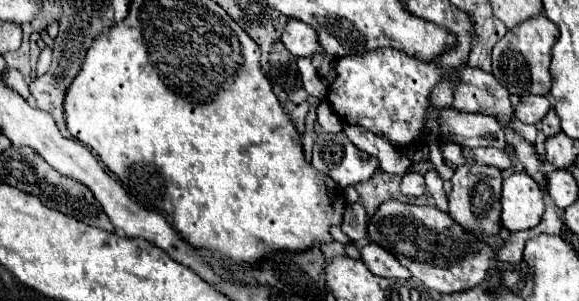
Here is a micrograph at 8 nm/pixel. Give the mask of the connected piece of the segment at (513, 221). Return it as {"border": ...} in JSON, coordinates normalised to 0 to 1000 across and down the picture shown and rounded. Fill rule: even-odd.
{"border":[[[889,571],[869,598],[865,744],[876,764],[914,764],[927,751],[938,698],[938,631],[910,571]]]}

